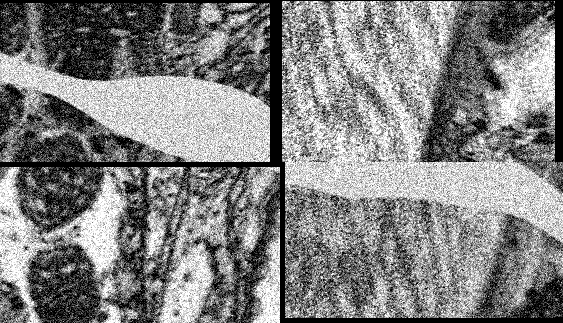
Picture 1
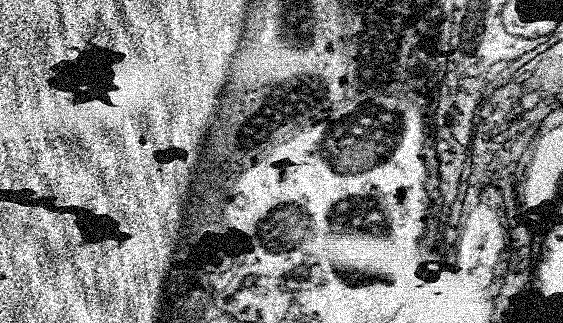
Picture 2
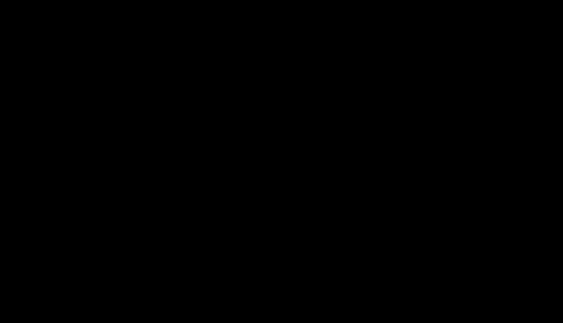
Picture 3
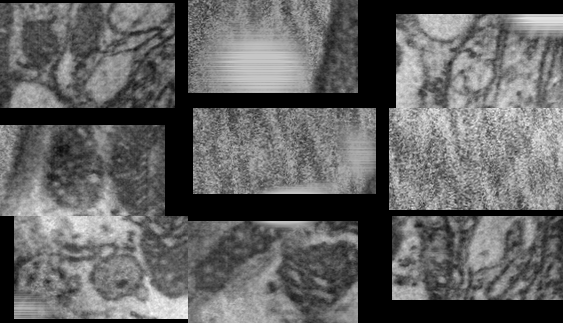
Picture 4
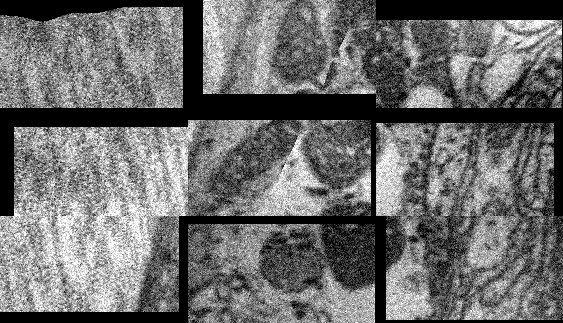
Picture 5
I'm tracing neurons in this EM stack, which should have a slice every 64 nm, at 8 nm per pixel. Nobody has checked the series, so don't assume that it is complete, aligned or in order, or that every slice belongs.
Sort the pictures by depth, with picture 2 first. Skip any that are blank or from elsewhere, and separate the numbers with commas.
2, 1, 5, 4

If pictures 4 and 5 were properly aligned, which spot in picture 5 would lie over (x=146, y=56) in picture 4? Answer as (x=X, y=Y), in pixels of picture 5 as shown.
(x=539, y=55)

